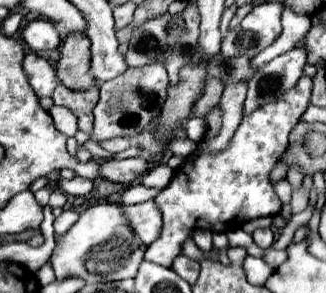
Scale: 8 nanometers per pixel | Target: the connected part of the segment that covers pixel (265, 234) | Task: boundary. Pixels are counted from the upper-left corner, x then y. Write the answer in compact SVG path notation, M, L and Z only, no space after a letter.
M256 229L256 231L252 233L252 239L254 239L254 243L256 243L258 247L266 249L266 247L270 247L270 245L272 245L274 235L272 235L272 231L270 231L270 229Z

